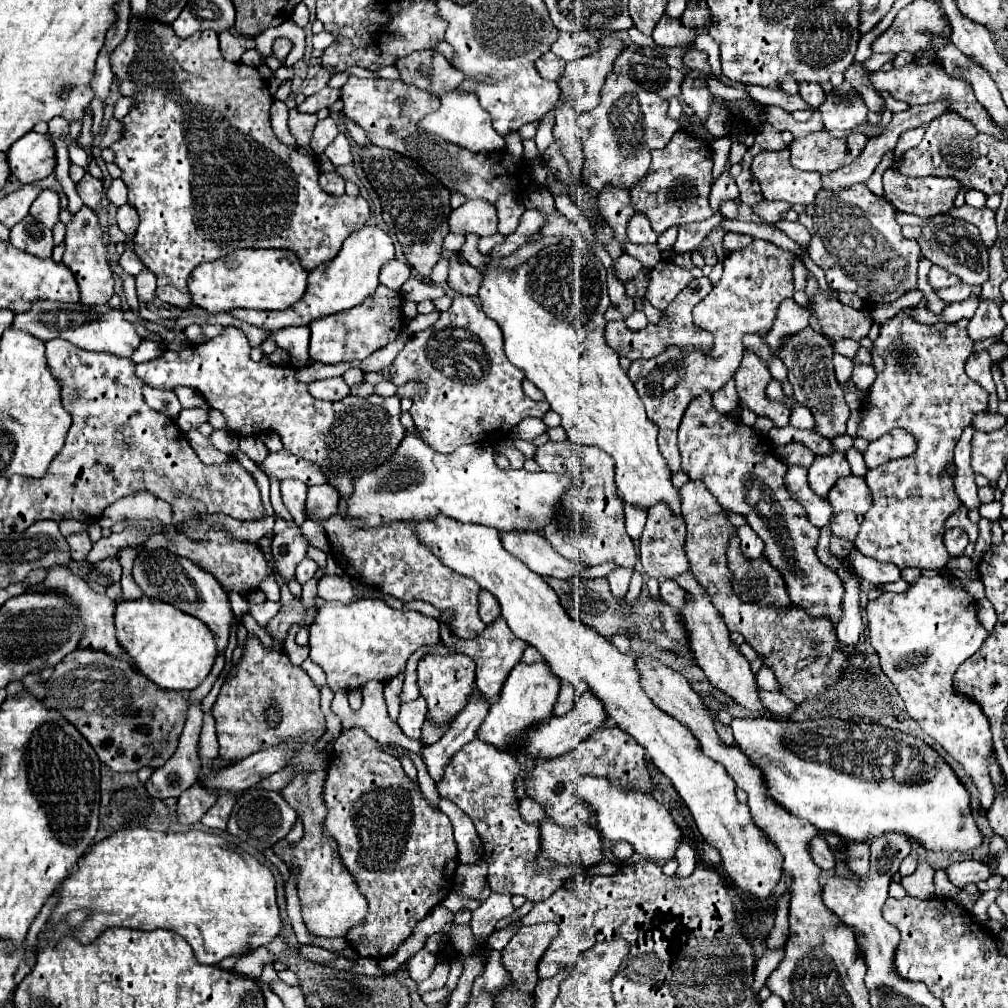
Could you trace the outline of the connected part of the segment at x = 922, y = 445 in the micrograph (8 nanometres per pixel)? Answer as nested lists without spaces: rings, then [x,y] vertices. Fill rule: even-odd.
[[[903,308],[899,314],[881,324],[879,336],[871,348],[877,378],[869,388],[867,404],[861,408],[863,420],[859,424],[857,436],[865,440],[877,440],[883,434],[901,428],[915,436],[917,450],[907,458],[893,460],[867,472],[865,482],[871,488],[873,502],[869,512],[865,514],[853,548],[869,558],[875,558],[877,562],[891,562],[899,568],[915,566],[921,570],[941,570],[945,568],[949,558],[943,544],[943,522],[959,506],[959,498],[953,490],[953,478],[945,474],[945,466],[953,460],[953,448],[961,432],[973,422],[979,412],[987,408],[989,392],[965,374],[965,362],[973,354],[973,340],[969,338],[967,330],[957,328],[955,324],[947,324],[945,330],[933,330],[933,326],[917,322],[911,316],[913,310],[915,308]]]

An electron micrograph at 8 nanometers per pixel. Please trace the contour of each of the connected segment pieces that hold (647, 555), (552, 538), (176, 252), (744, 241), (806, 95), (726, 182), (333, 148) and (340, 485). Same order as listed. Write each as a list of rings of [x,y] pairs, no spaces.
[[[657,502],[653,508],[649,508],[649,520],[641,536],[641,564],[647,576],[653,578],[673,578],[687,570],[687,556],[683,552],[685,544],[685,518],[675,516],[665,502]]]
[[[569,438],[563,442],[547,442],[537,448],[533,460],[541,470],[547,472],[567,472],[575,478],[575,486],[565,494],[559,514],[551,520],[547,530],[541,534],[559,550],[559,554],[571,558],[573,562],[589,562],[597,566],[603,562],[615,562],[623,568],[633,568],[637,562],[637,552],[623,522],[623,502],[617,496],[613,480],[613,462],[603,450],[591,446],[575,446]]]
[[[133,18],[129,22],[127,38],[115,48],[115,54],[111,54],[111,66],[115,70],[115,76],[119,78],[121,94],[135,98],[135,108],[121,120],[125,126],[123,138],[119,142],[115,142],[111,146],[111,150],[115,152],[115,164],[123,170],[121,178],[129,188],[129,204],[137,210],[137,214],[141,218],[139,228],[133,238],[135,252],[137,252],[139,260],[157,276],[157,296],[163,302],[177,306],[181,310],[191,308],[193,302],[191,302],[191,292],[187,288],[187,278],[189,278],[191,270],[195,266],[199,266],[201,262],[219,260],[237,248],[287,248],[299,256],[299,260],[303,262],[303,266],[307,270],[313,270],[321,262],[335,258],[335,254],[341,250],[345,238],[351,236],[355,230],[359,230],[371,216],[369,202],[363,196],[347,196],[347,194],[331,196],[321,190],[321,186],[319,186],[321,168],[319,168],[317,156],[301,154],[297,148],[289,148],[275,138],[275,134],[271,130],[271,112],[269,112],[271,104],[273,104],[273,96],[269,94],[267,80],[261,78],[257,68],[243,66],[237,62],[227,62],[219,52],[219,40],[213,30],[193,34],[191,38],[175,38],[175,32],[171,26],[161,26],[159,22],[147,22],[147,20]]]
[[[727,232],[725,238],[723,238],[723,246],[725,246],[729,252],[733,252],[733,250],[737,250],[737,248],[745,248],[745,246],[749,246],[751,242],[753,242],[751,236],[747,236],[747,234],[735,234],[735,232]]]
[[[801,82],[799,84],[799,96],[811,106],[811,108],[819,108],[819,104],[823,102],[825,98],[825,92],[819,84],[815,82]]]
[[[727,160],[725,172],[715,180],[715,184],[713,184],[713,188],[711,188],[709,202],[711,202],[713,212],[719,212],[721,202],[725,202],[725,200],[735,200],[735,198],[739,196],[739,188],[737,188],[735,180],[729,176],[729,168],[731,168],[731,162]]]
[[[337,134],[337,138],[325,148],[323,152],[335,166],[341,164],[353,164],[353,154],[351,154],[351,146],[345,134]]]
[[[225,326],[225,330],[219,336],[211,338],[205,344],[195,344],[181,354],[165,350],[161,358],[137,364],[135,374],[151,388],[173,390],[177,386],[187,386],[187,388],[197,390],[211,408],[219,410],[225,416],[227,430],[237,436],[257,436],[267,430],[277,432],[283,442],[283,448],[303,460],[317,464],[321,468],[321,472],[325,474],[327,484],[331,484],[341,496],[351,496],[355,478],[381,466],[397,450],[399,442],[405,436],[405,428],[399,422],[401,408],[399,408],[397,396],[381,398],[381,396],[371,394],[365,398],[357,398],[357,396],[349,394],[337,402],[317,400],[311,396],[309,386],[305,382],[297,380],[295,366],[253,362],[249,352],[251,352],[251,344],[249,344],[245,332],[235,326]]]

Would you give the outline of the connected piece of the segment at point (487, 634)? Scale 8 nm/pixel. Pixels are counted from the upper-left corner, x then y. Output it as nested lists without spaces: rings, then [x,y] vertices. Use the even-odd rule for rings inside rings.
[[[499,616],[497,620],[493,620],[491,624],[487,624],[487,628],[473,640],[461,640],[461,638],[449,638],[449,630],[441,626],[439,630],[441,634],[441,642],[451,648],[453,652],[459,652],[459,654],[465,654],[469,656],[475,664],[477,664],[477,688],[481,694],[487,694],[487,698],[491,698],[491,702],[495,700],[495,696],[499,696],[499,690],[509,674],[509,670],[519,662],[523,650],[529,646],[527,642],[519,640],[511,630],[509,626],[505,624],[505,620]]]

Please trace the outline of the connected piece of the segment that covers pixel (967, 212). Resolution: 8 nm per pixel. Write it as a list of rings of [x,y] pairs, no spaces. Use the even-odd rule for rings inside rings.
[[[963,204],[961,208],[955,208],[955,206],[953,206],[953,208],[947,212],[947,216],[951,216],[951,214],[953,214],[953,216],[963,216],[963,220],[975,224],[975,226],[979,228],[979,232],[983,234],[983,244],[987,246],[987,250],[995,246],[997,228],[995,228],[995,212],[993,212],[993,210],[989,210],[989,208],[977,210],[977,208],[971,208],[971,206]]]

